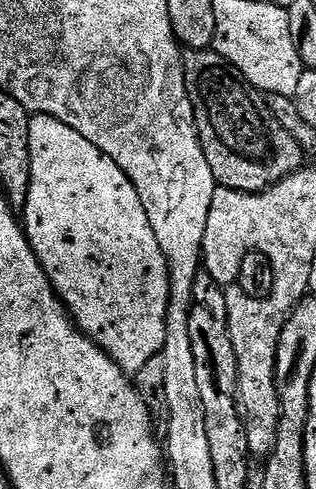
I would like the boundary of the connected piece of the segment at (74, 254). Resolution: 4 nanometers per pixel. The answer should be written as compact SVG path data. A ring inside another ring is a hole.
M41 113L35 114L30 123L30 179L32 182L28 188L28 201L22 210L22 224L34 255L38 255L38 263L42 263L50 283L56 288L56 294L68 308L68 314L72 316L79 329L90 340L96 342L98 347L102 347L102 351L106 351L106 355L110 355L110 359L118 363L123 373L135 375L138 371L142 371L142 367L149 359L161 356L164 351L168 314L168 264L162 255L162 247L158 247L158 239L154 239L154 227L150 227L150 219L146 219L146 207L142 207L142 199L138 199L134 183L124 174L122 167L118 167L114 159L98 151L98 147L94 147L90 139L82 139L82 135L74 131L74 127L66 127L66 123Z

